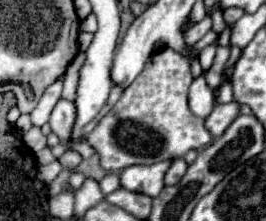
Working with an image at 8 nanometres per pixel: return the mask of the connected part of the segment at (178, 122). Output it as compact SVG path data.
M169 46L153 52L145 64L145 70L125 88L119 102L87 136L87 142L101 158L101 166L107 172L117 172L135 164L183 158L189 150L209 146L213 136L205 130L203 118L197 118L187 106L191 82L191 56L185 56Z

